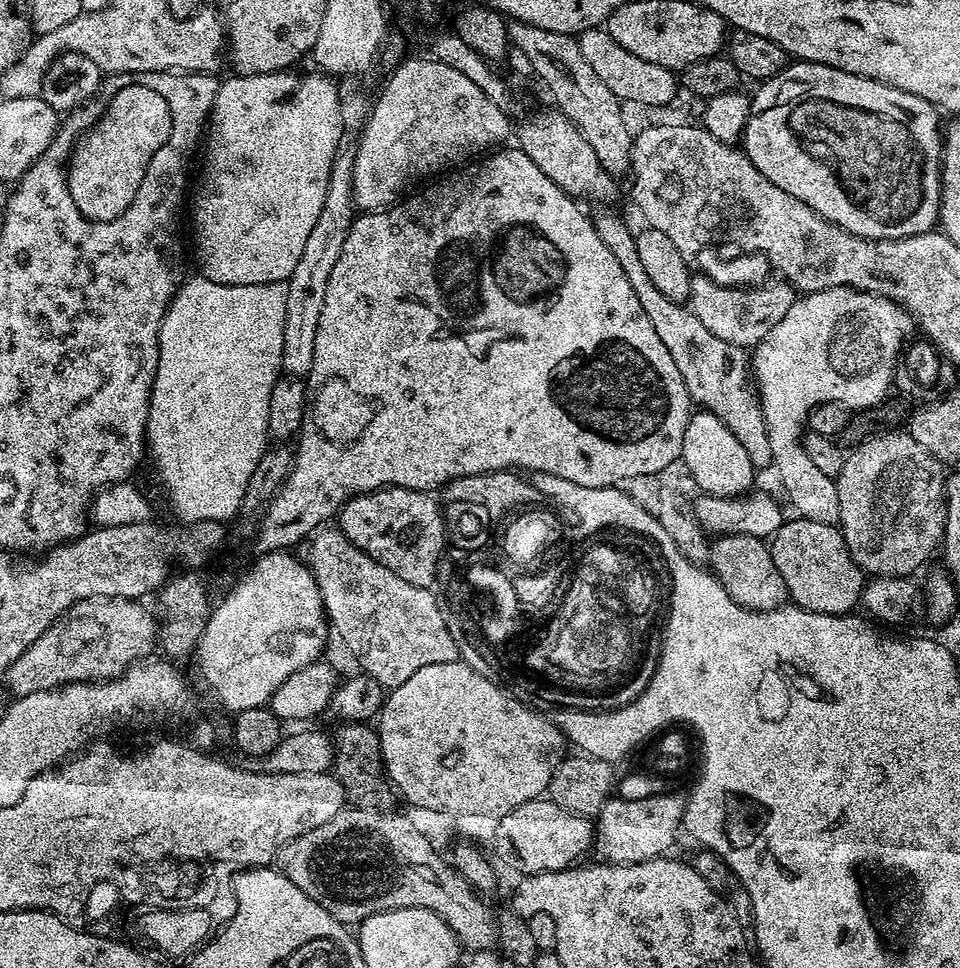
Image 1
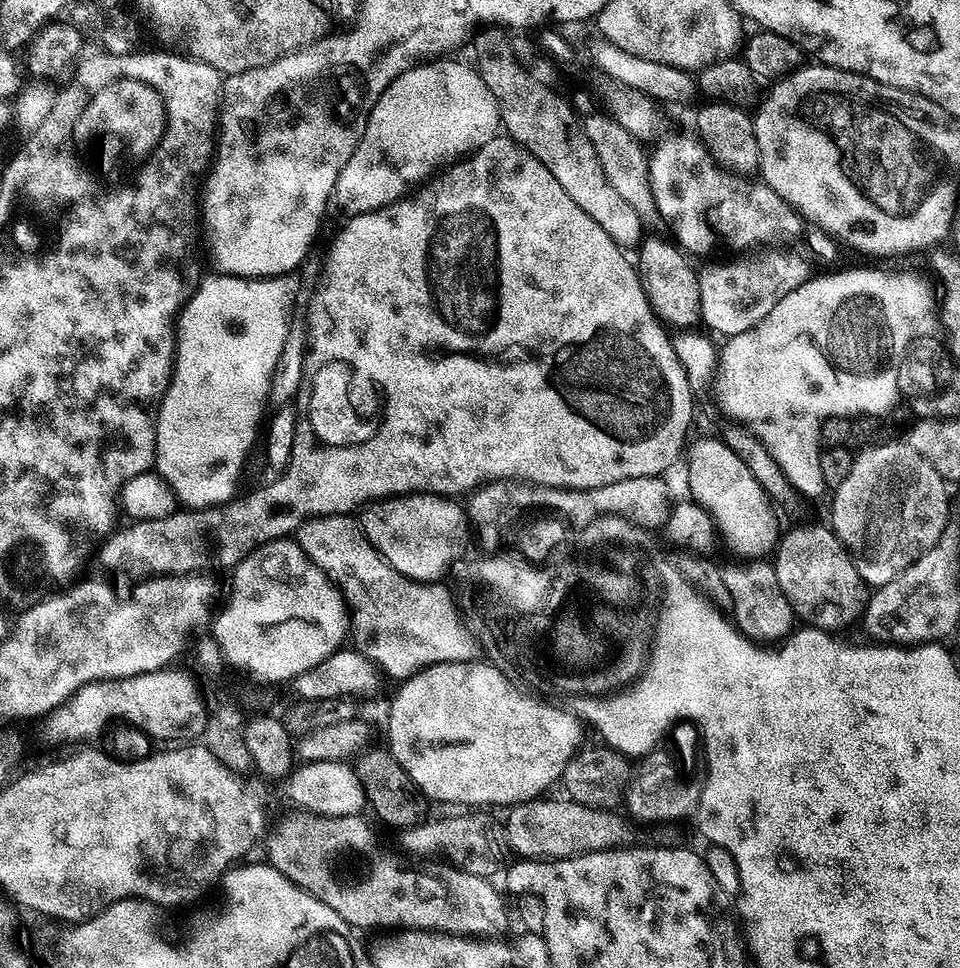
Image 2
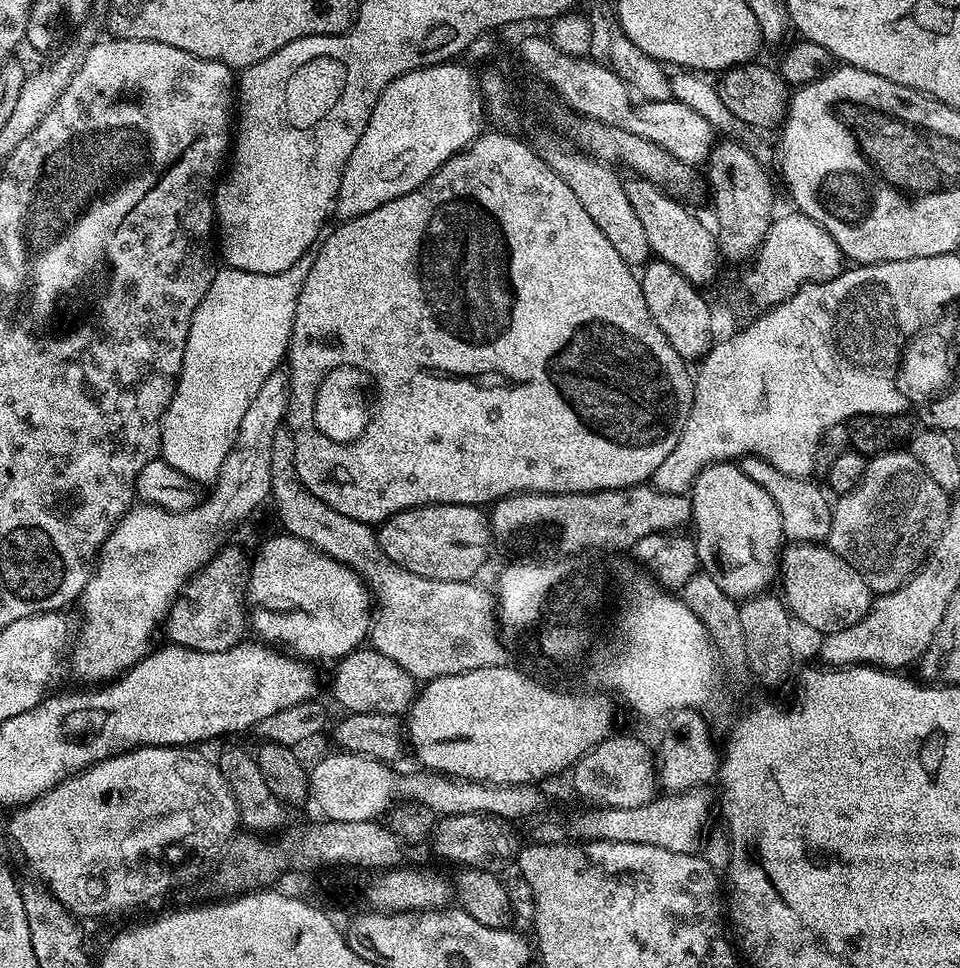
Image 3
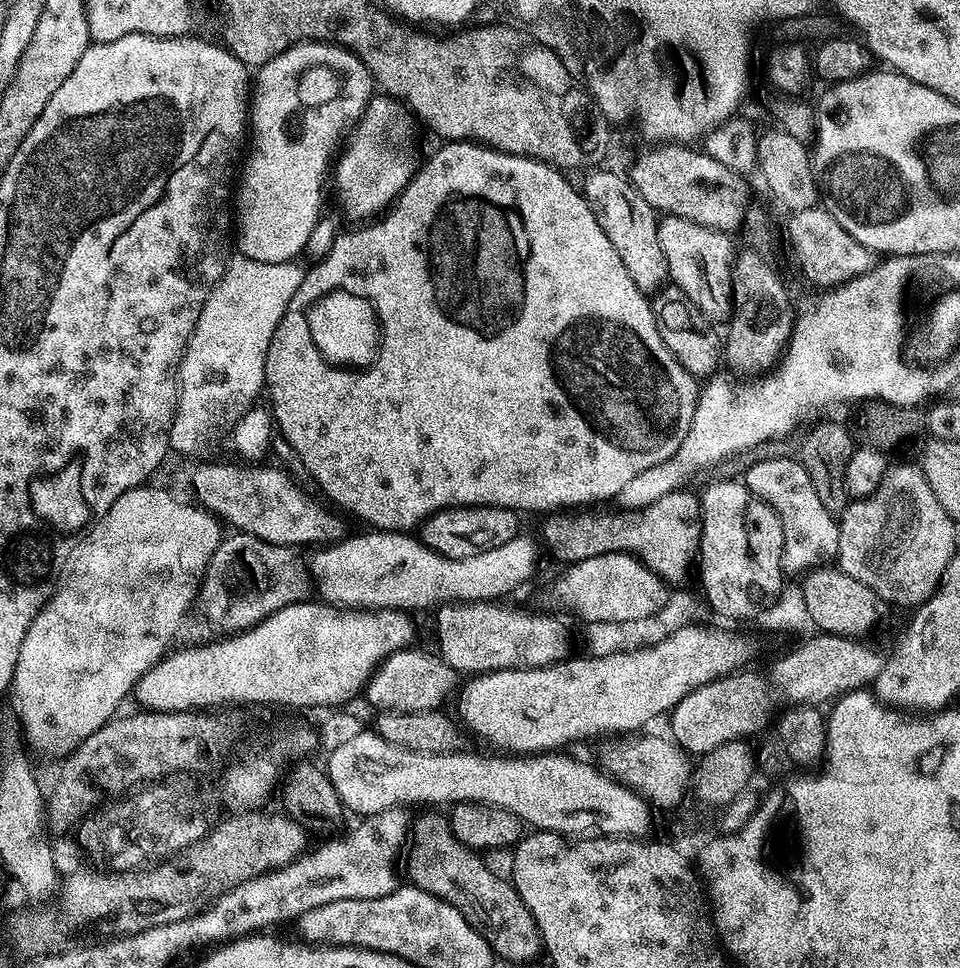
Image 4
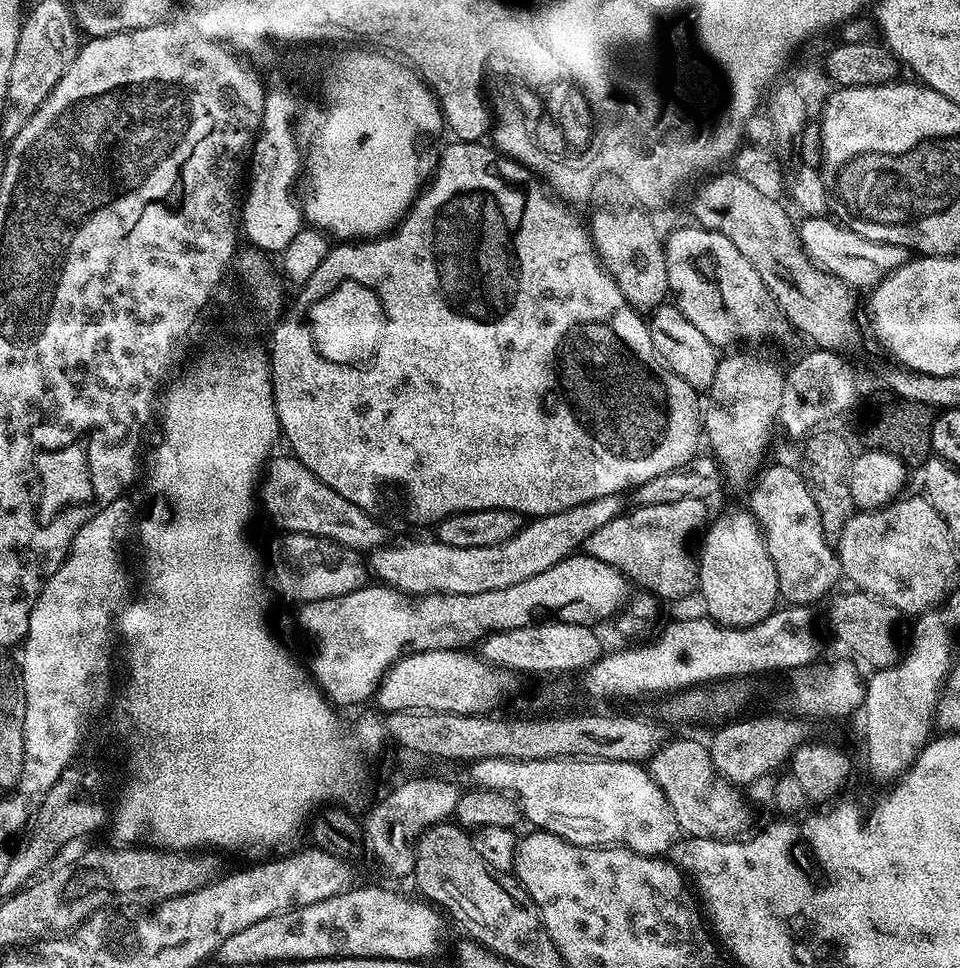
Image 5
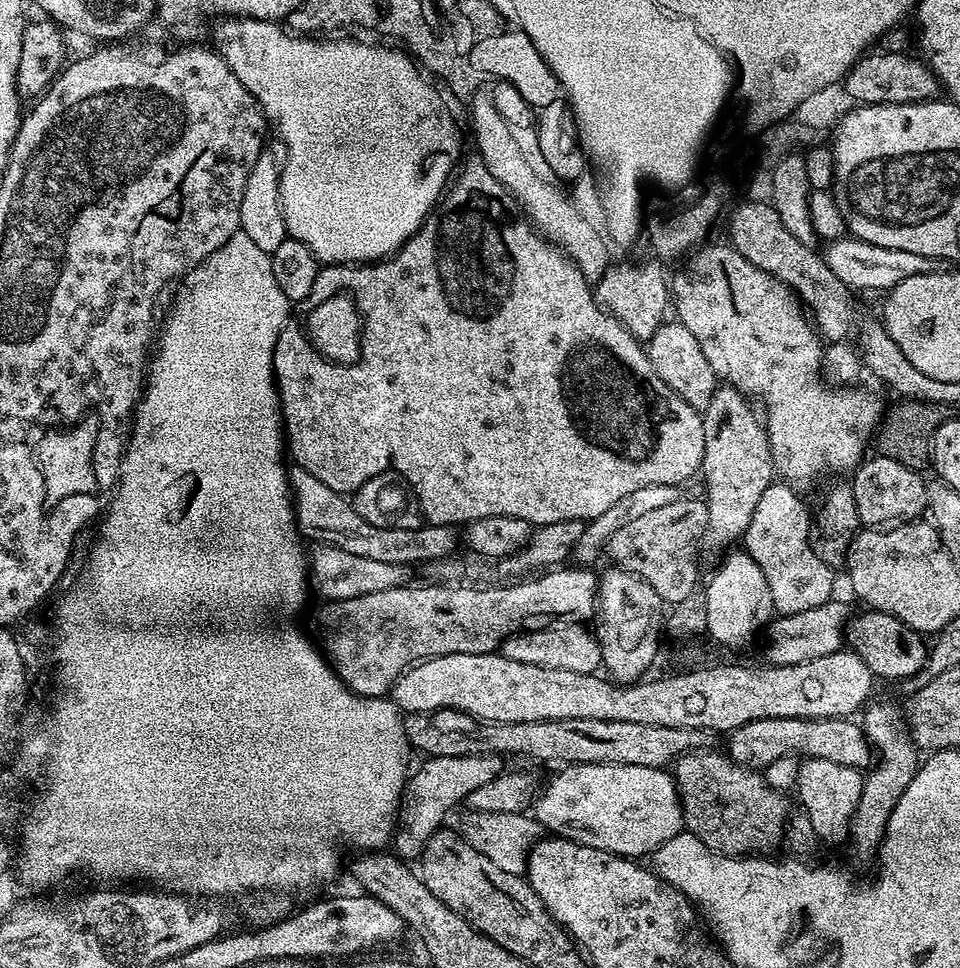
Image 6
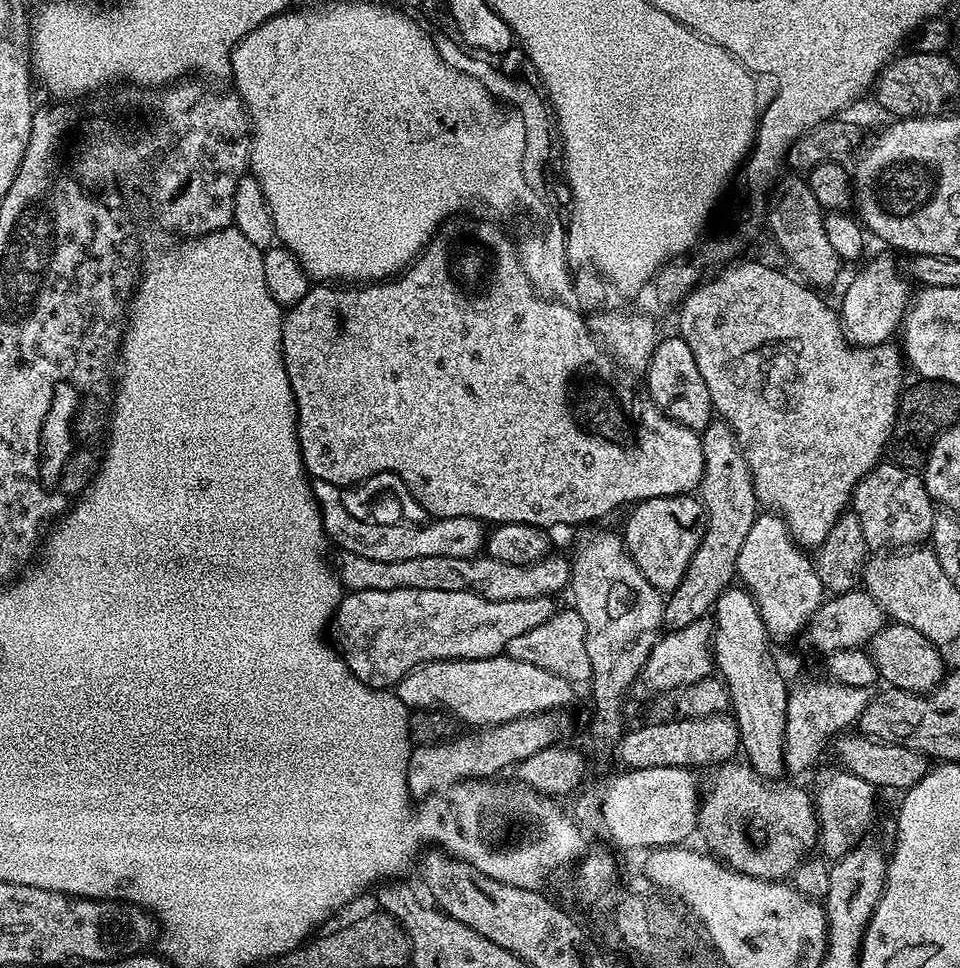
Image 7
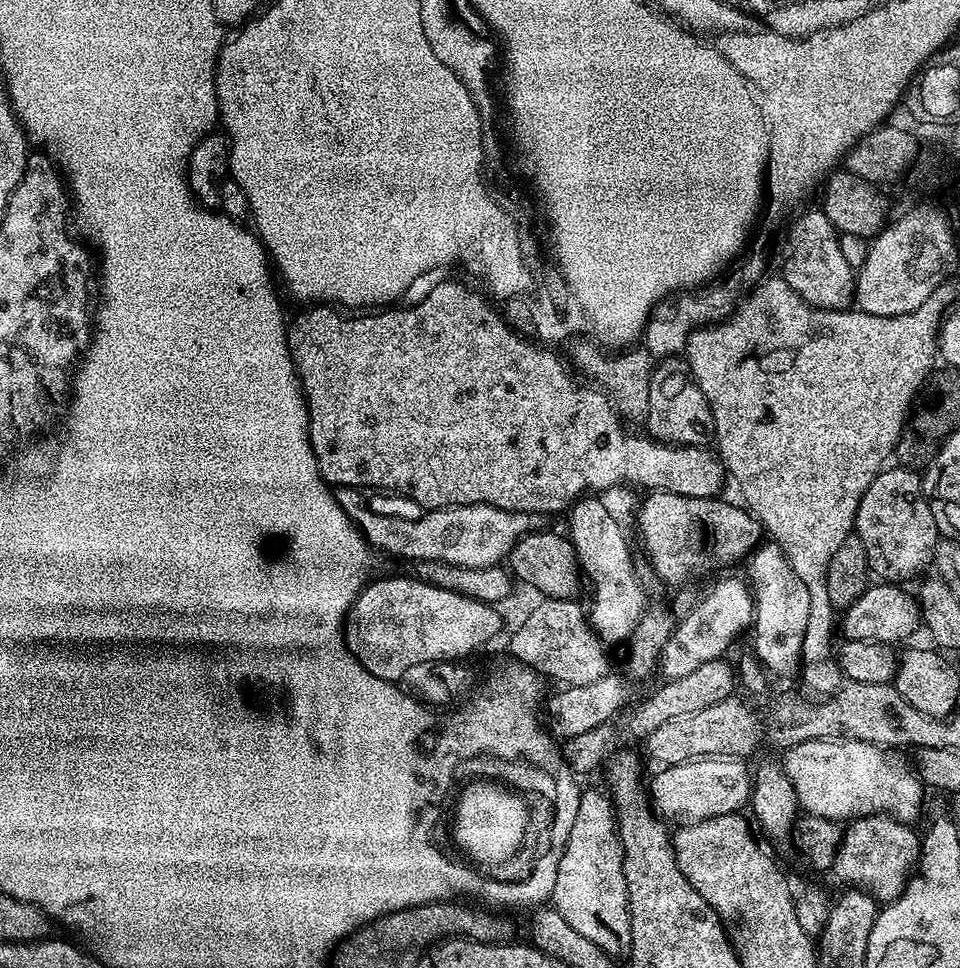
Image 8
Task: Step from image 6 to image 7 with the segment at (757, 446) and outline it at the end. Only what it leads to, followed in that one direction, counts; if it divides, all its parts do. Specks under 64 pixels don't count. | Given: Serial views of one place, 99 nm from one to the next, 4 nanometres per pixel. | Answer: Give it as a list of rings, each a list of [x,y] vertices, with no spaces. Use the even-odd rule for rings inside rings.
[[[723,418],[713,419],[704,429],[700,441],[704,455],[704,476],[700,479],[698,499],[704,506],[704,533],[698,542],[698,550],[686,566],[682,582],[667,593],[664,601],[663,627],[669,632],[705,619],[715,609],[716,599],[737,579],[736,563],[746,534],[758,515],[756,491],[748,458],[736,431]]]

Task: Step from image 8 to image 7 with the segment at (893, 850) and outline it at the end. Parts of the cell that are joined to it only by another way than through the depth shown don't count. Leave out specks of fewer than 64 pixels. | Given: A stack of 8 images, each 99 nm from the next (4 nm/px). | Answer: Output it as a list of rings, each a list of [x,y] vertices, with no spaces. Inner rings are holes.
[[[828,768],[816,776],[816,820],[820,824],[818,848],[829,861],[840,860],[852,848],[865,839],[864,836],[872,828],[876,820],[877,789],[870,782],[858,778],[847,770]],[[836,771],[836,772],[835,772]]]

